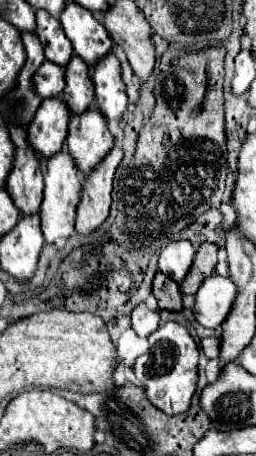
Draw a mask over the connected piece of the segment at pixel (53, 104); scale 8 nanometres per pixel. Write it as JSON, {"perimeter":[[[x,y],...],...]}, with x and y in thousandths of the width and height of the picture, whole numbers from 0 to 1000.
{"perimeter":[[[227,208],[219,217],[164,217],[125,274],[109,279],[117,318],[164,349],[188,349],[242,327],[266,292],[266,265],[273,252],[266,235],[250,235],[242,208]]]}

